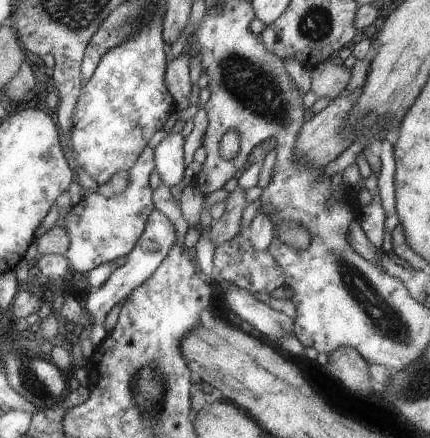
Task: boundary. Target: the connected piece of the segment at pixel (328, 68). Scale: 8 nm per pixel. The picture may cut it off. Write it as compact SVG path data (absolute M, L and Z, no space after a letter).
M330 60L314 65L311 70L311 88L318 98L339 97L351 80L350 68Z

